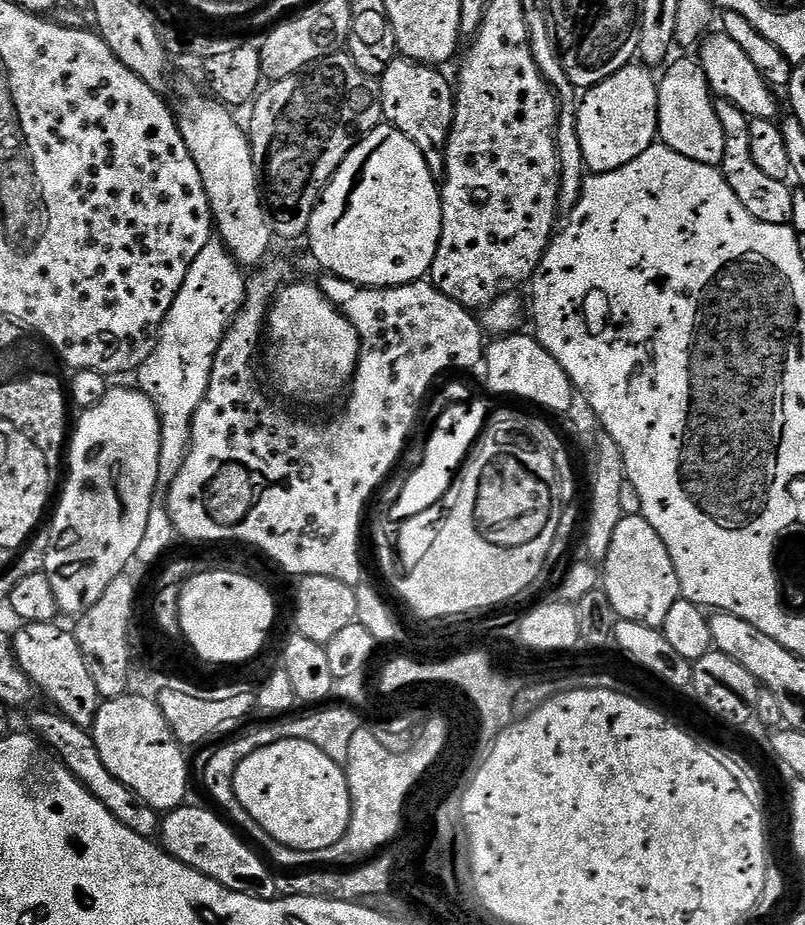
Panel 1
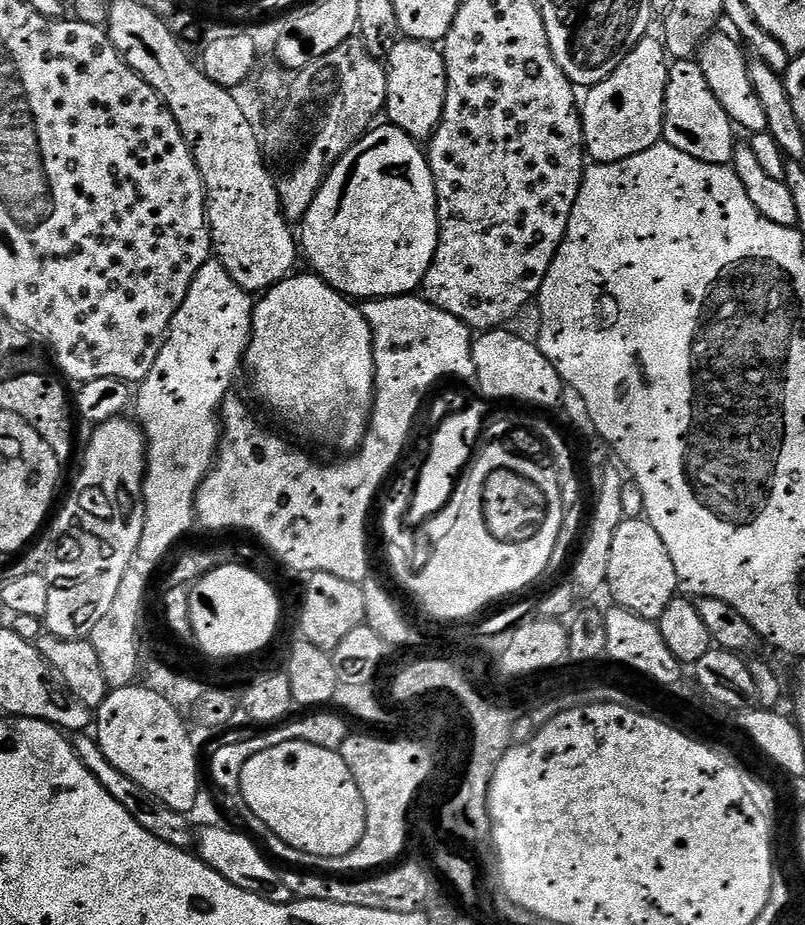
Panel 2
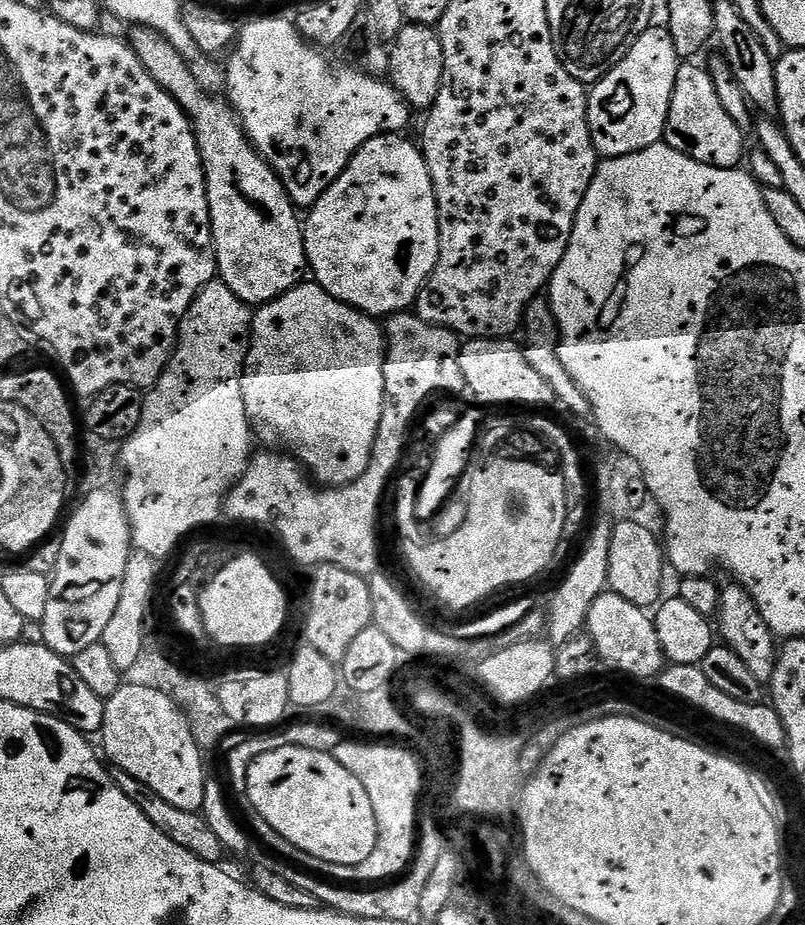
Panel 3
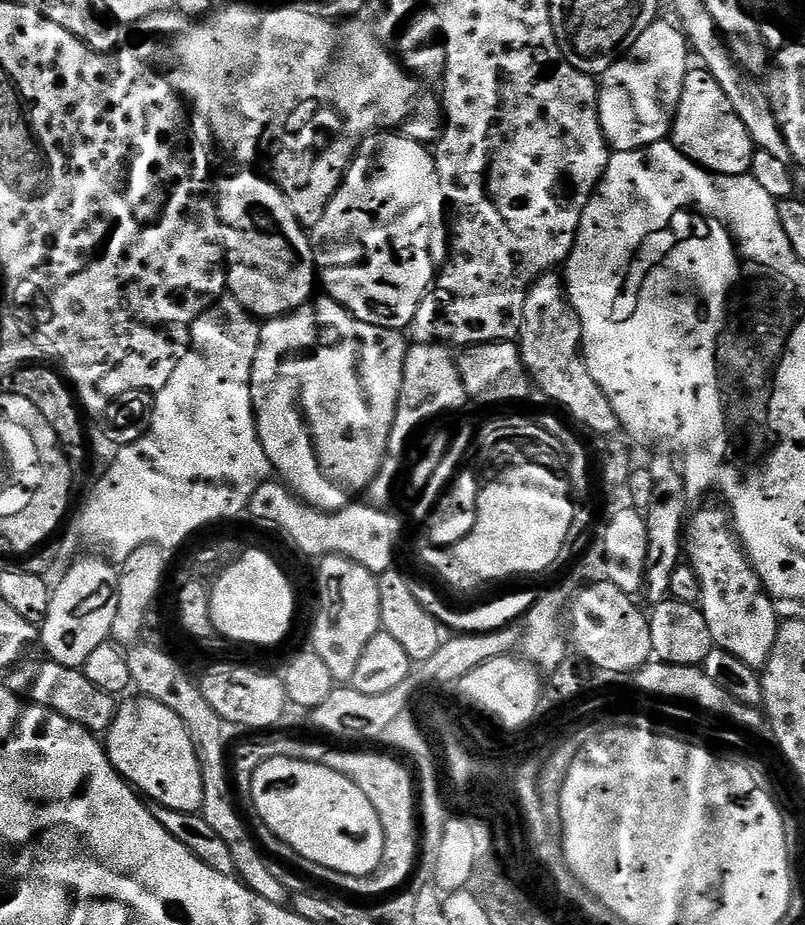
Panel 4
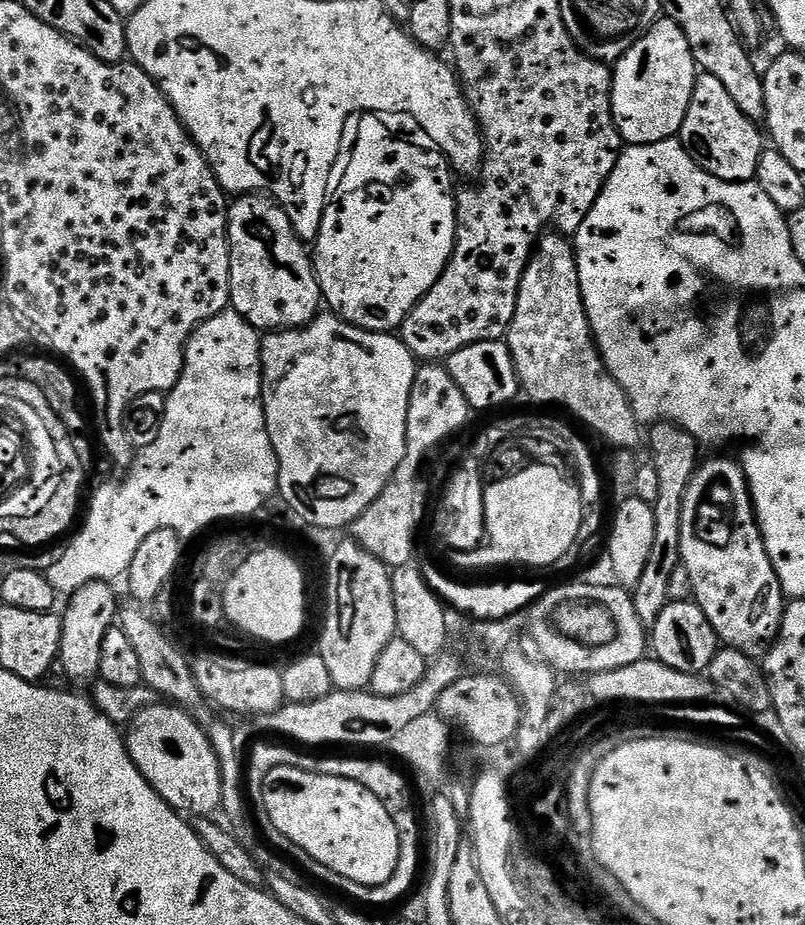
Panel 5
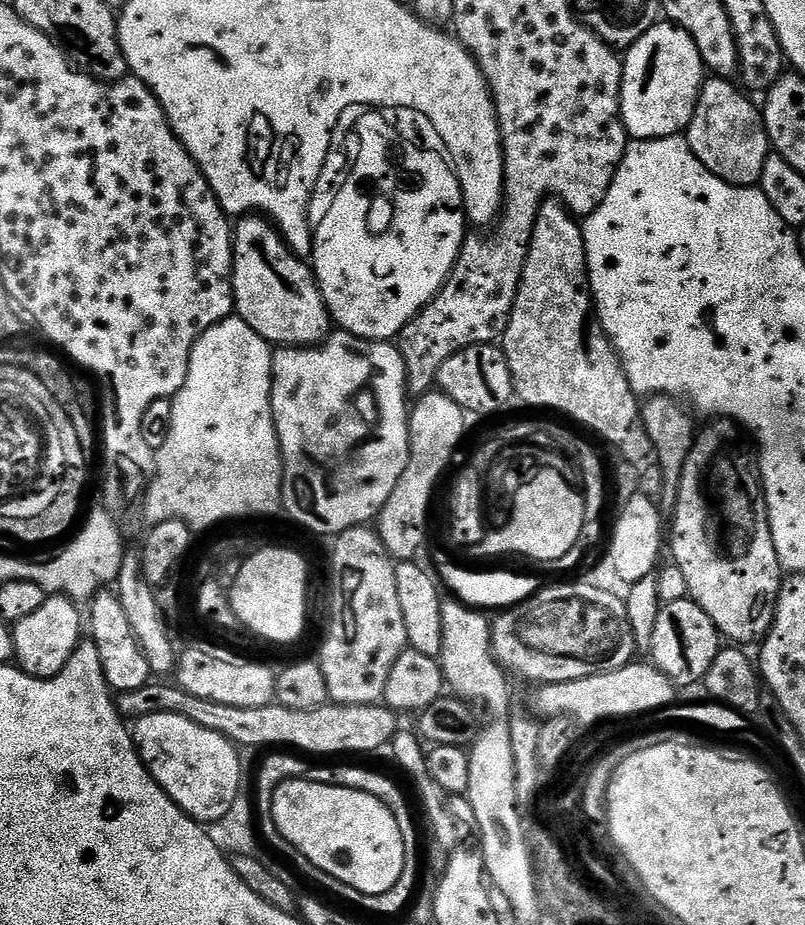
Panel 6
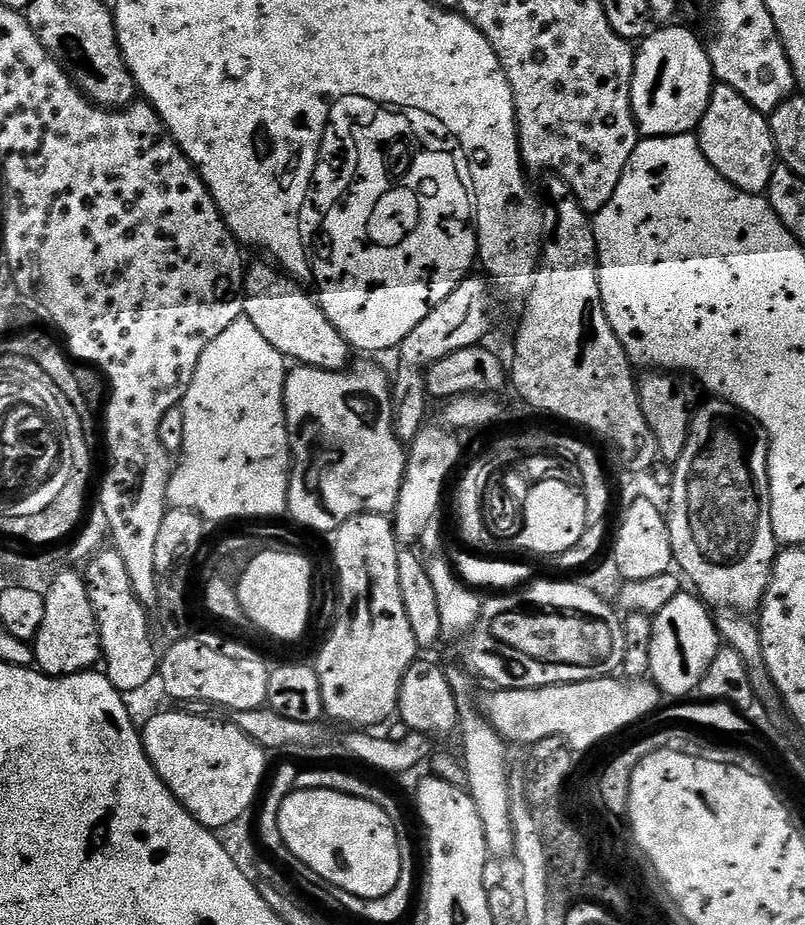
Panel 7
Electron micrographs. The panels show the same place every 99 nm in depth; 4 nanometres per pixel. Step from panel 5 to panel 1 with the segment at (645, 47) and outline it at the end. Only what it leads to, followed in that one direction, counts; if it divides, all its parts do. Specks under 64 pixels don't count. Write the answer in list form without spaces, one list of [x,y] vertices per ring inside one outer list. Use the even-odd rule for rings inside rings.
[[[633,62],[583,93],[577,110],[577,134],[589,173],[618,170],[657,143],[658,80],[652,72],[651,67]]]

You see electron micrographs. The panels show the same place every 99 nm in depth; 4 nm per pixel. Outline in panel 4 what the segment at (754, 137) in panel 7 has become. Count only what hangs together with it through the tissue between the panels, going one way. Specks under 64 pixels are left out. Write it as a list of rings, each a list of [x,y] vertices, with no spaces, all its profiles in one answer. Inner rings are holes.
[[[703,66],[689,67],[682,82],[682,98],[678,102],[676,117],[672,119],[670,142],[698,167],[715,172],[717,176],[746,176],[752,171],[754,145],[750,130],[742,126],[742,120],[719,86],[718,78]]]

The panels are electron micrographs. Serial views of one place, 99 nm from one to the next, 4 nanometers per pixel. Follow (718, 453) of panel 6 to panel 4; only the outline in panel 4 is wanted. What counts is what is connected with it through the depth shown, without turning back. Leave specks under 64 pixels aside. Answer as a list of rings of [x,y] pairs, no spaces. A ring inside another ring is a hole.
[[[700,508],[693,516],[691,513],[686,524],[686,560],[700,583],[698,607],[706,618],[706,626],[710,626],[715,647],[734,654],[734,658],[742,658],[746,666],[762,670],[774,650],[781,621],[764,583],[752,569],[729,513],[720,508]]]

